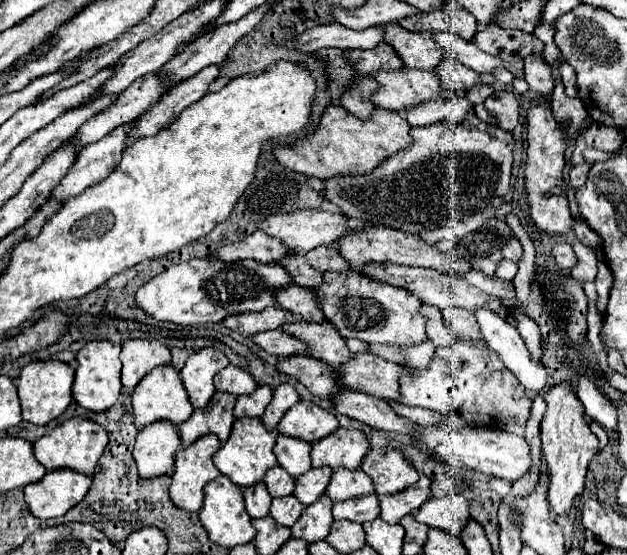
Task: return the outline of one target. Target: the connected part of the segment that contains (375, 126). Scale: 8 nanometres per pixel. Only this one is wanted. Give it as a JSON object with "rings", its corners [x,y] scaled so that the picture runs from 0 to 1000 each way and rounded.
{"rings":[[[525,189],[512,211],[512,225],[499,243],[474,254],[464,265],[439,265],[435,276],[451,301],[470,305],[474,312],[493,319],[506,319],[515,326],[537,315],[569,319],[592,312],[627,276],[656,265],[652,232],[656,225],[633,200],[617,200],[601,193],[589,218],[576,218],[563,211],[553,196],[541,189]]]}

